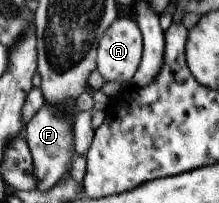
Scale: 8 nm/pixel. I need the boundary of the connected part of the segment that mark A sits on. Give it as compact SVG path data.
M117 17L97 44L96 70L104 80L129 82L142 55L142 36L136 21Z

